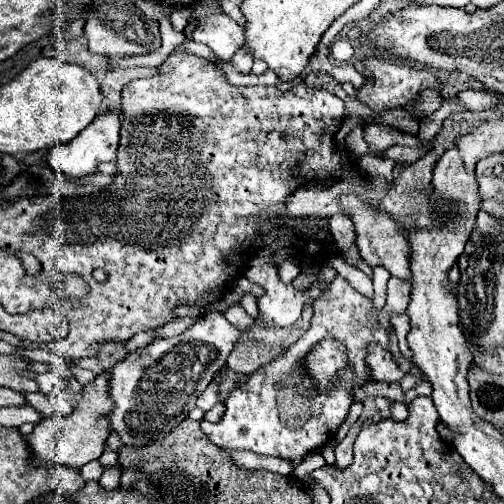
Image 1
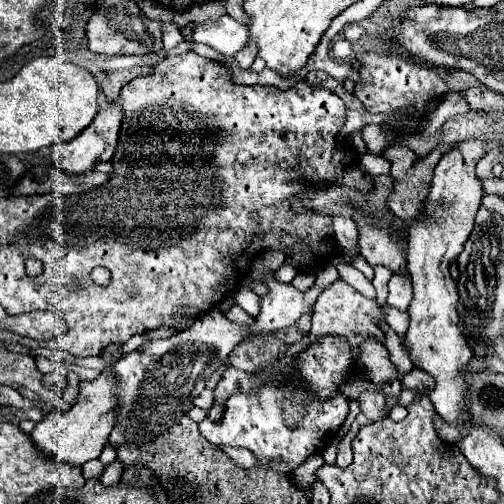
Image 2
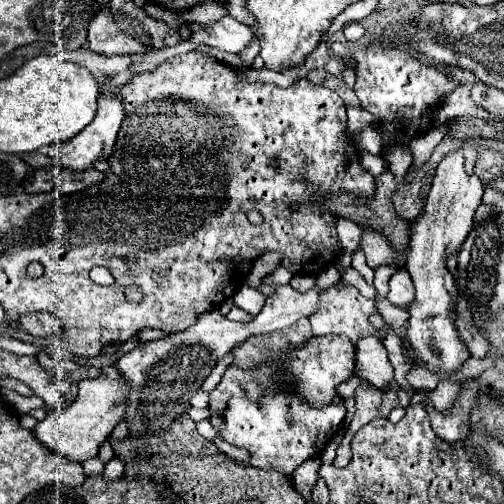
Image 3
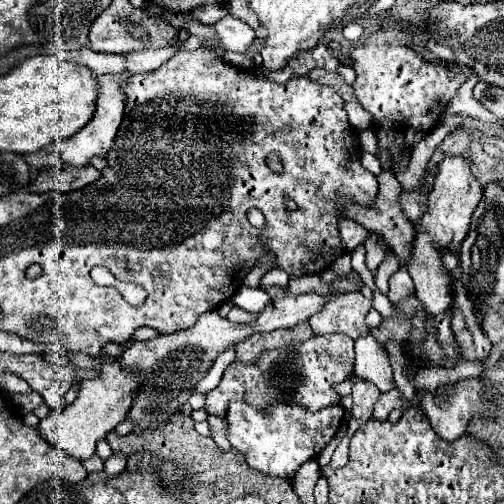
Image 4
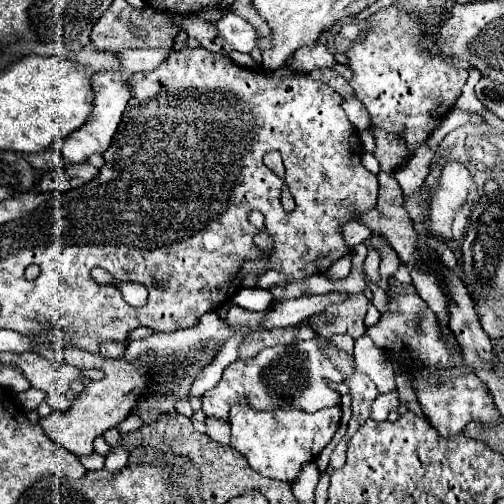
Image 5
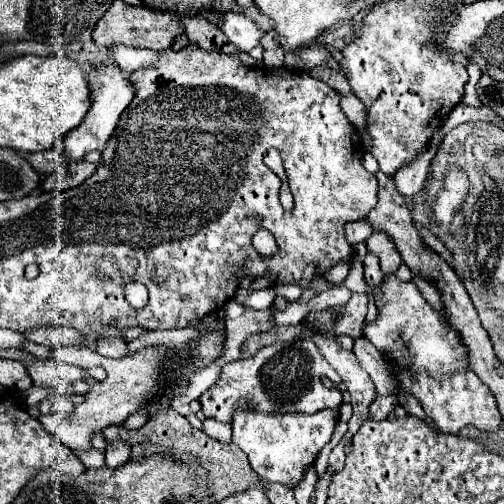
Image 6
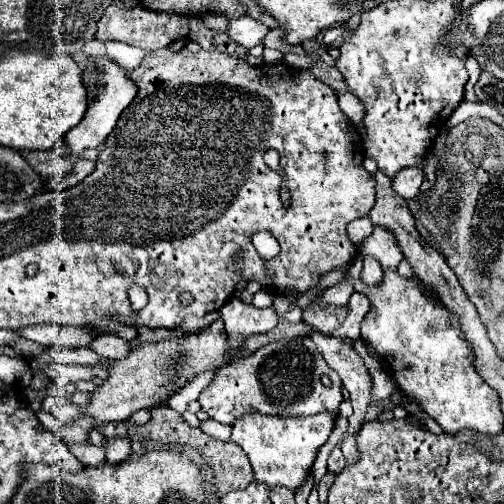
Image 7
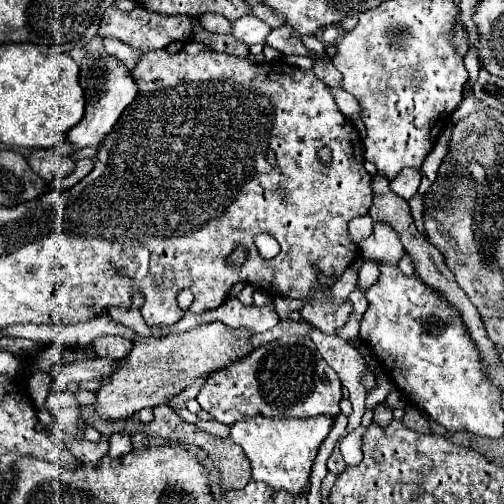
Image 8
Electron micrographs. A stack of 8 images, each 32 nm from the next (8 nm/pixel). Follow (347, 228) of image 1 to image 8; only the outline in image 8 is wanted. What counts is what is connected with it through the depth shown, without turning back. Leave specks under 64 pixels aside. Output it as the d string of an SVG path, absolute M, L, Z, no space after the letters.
M368 214L354 218L354 220L350 222L350 228L348 228L352 240L354 240L356 244L360 244L364 238L368 238L368 236L372 234L372 226L374 226L374 222L372 222L372 218L370 218Z

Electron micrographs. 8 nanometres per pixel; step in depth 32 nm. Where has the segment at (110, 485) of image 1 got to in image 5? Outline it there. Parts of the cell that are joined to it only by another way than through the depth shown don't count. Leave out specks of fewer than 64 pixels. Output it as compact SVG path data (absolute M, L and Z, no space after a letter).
M110 448L108 456L106 456L106 470L110 472L116 472L120 468L124 468L128 464L128 450L124 448Z

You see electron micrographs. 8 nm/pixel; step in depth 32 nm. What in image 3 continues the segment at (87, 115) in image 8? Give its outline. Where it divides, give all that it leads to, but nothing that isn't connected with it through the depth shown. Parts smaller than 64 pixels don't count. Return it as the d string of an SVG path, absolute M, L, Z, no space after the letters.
M104 78L100 82L100 98L98 98L98 112L92 120L92 124L88 124L88 128L80 130L72 140L68 142L60 142L60 150L58 150L58 158L66 168L72 170L86 170L92 166L92 162L96 158L106 160L110 156L110 152L114 150L114 142L116 142L116 134L118 128L124 120L124 106L122 106L122 98L118 96L118 90L114 90L112 86L112 78Z

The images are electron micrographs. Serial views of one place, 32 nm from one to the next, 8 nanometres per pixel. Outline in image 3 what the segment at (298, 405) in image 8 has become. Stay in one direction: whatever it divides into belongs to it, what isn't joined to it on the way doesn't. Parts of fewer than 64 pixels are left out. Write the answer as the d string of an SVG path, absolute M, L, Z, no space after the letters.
M328 334L328 336L316 336L304 342L298 348L288 348L282 352L274 352L262 366L256 368L240 368L240 366L228 366L220 384L210 392L208 408L212 412L222 414L226 410L226 404L232 396L244 396L248 400L260 400L264 392L280 394L280 392L296 392L298 398L308 402L312 408L322 408L324 404L330 404L338 398L336 386L348 380L354 374L354 344L348 340L348 336L342 334Z

